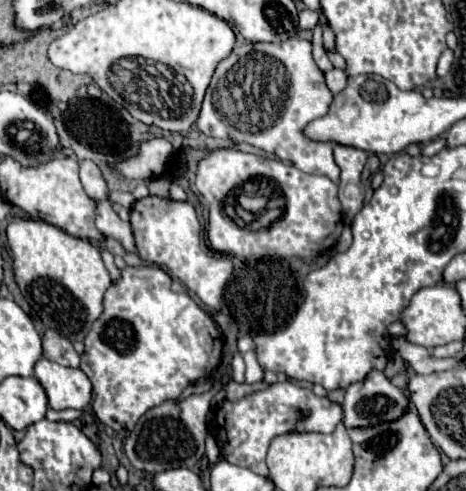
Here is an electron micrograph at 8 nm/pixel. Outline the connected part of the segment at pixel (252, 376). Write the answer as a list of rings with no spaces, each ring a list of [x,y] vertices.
[[[246,353],[244,363],[246,363],[246,383],[258,383],[264,379],[264,369],[260,369],[254,353]]]

